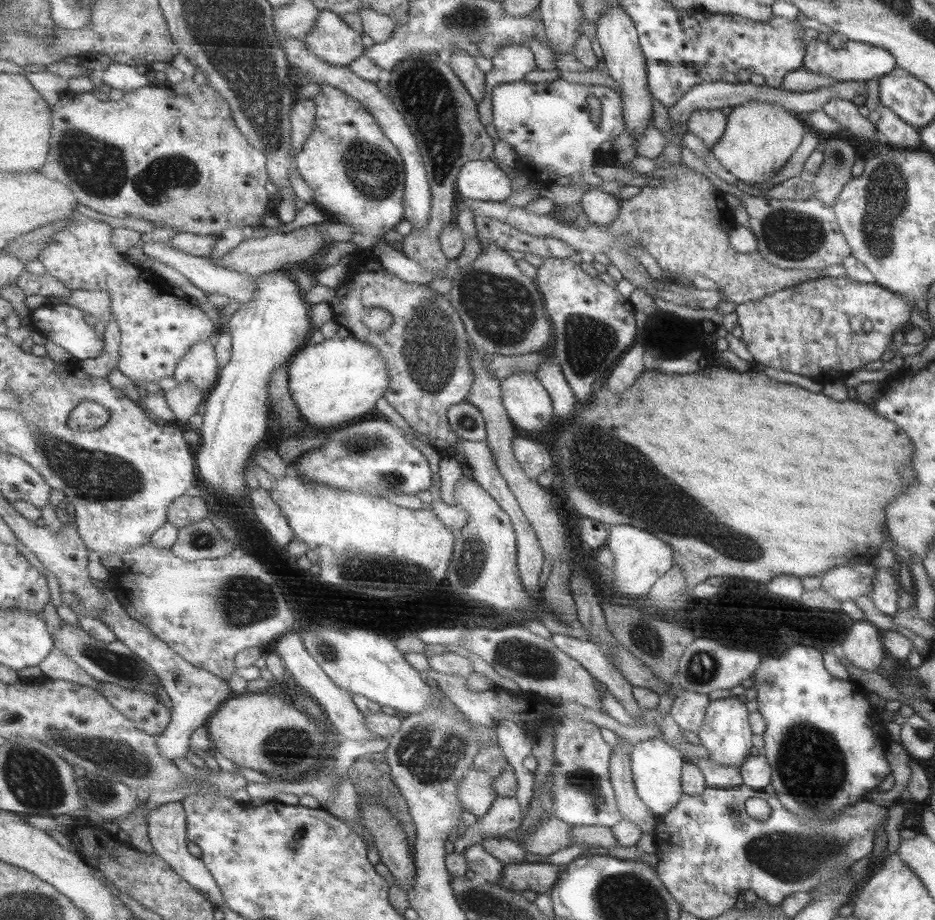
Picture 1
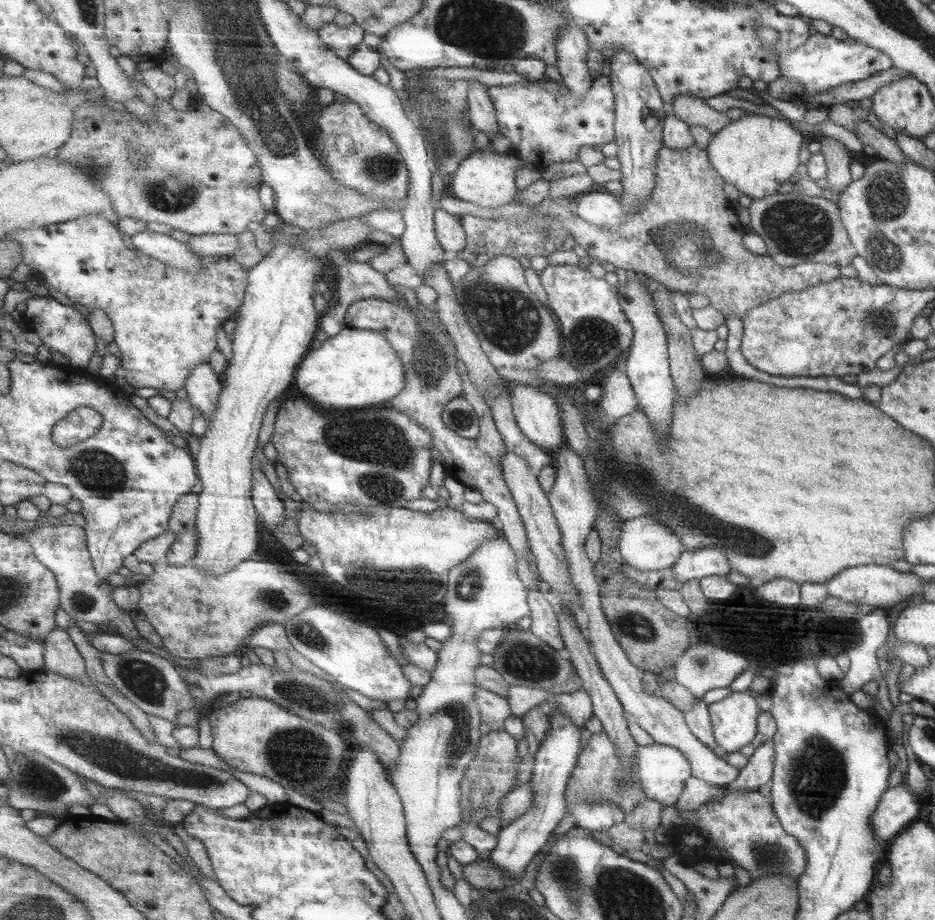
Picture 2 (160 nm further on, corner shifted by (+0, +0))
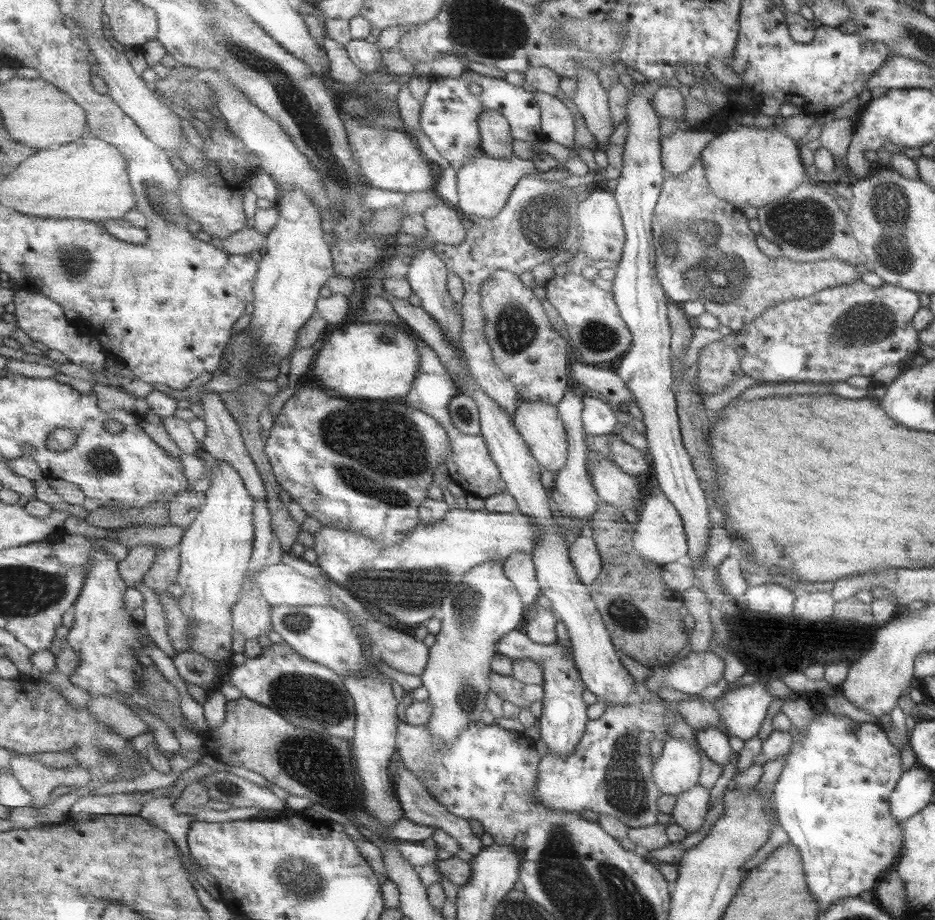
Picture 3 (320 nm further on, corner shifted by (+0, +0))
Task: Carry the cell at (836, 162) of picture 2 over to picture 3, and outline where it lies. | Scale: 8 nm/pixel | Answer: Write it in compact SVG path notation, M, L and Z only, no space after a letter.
M846 118L828 119L823 123L819 134L820 146L829 150L833 158L843 159L850 143L853 126Z

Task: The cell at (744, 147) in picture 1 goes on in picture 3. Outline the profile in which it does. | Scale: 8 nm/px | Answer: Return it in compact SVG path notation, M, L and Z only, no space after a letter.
M745 125L726 128L705 145L699 157L710 191L739 210L748 206L761 208L808 180L799 156L798 142L776 128Z

